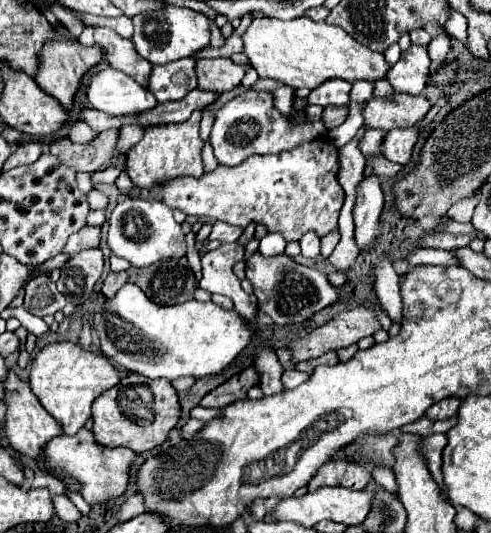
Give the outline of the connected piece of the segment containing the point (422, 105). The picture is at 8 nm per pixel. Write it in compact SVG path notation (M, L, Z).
M393 94L391 98L371 98L363 110L365 126L391 130L391 128L411 128L427 116L431 102L425 96Z

